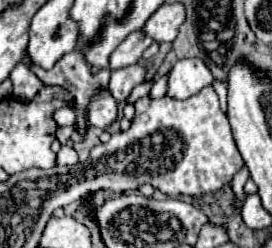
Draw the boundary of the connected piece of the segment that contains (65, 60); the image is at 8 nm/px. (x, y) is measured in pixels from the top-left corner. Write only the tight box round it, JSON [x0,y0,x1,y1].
[22,46,110,134]

